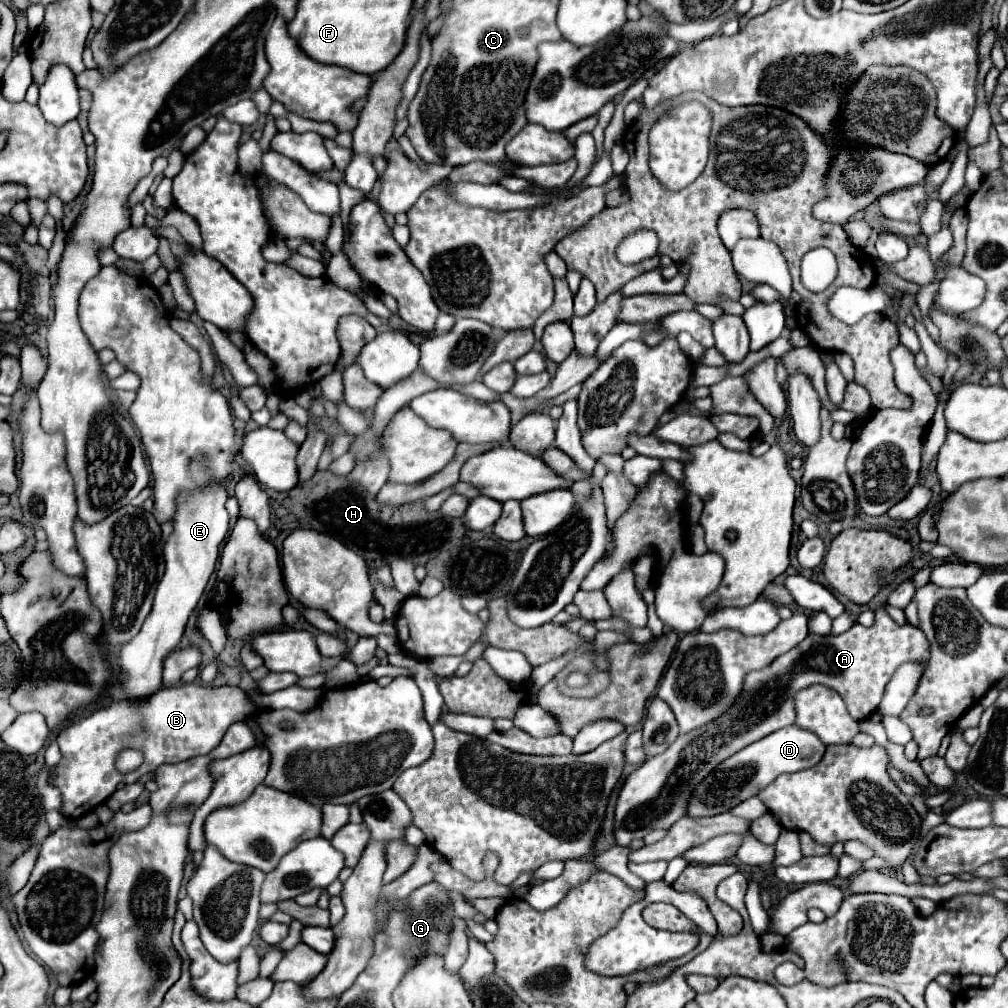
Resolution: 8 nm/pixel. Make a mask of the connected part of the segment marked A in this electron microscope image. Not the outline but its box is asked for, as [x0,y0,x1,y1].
[616,609,928,845]

